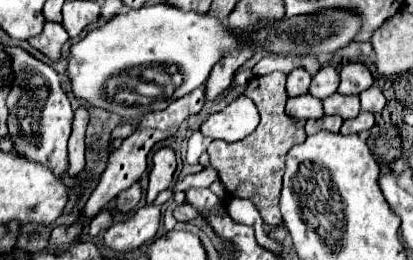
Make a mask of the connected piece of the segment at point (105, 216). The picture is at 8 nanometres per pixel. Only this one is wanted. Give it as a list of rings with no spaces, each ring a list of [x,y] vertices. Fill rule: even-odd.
[[[103,210],[98,214],[89,225],[89,235],[96,236],[101,229],[106,229],[112,226],[114,218],[111,214],[111,210]]]

